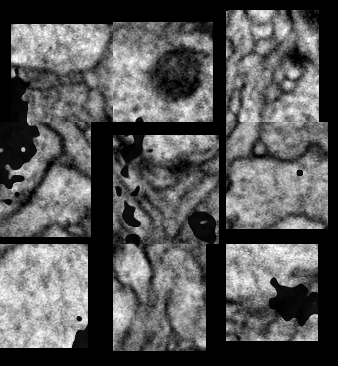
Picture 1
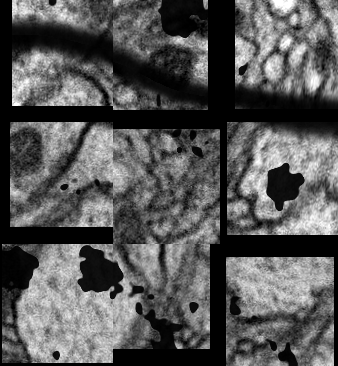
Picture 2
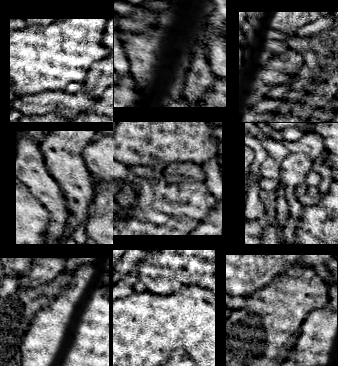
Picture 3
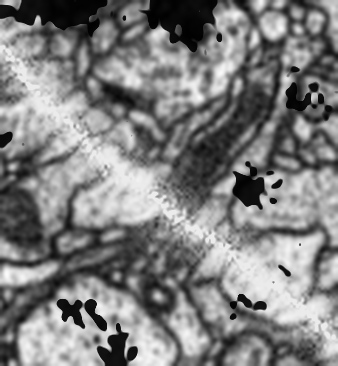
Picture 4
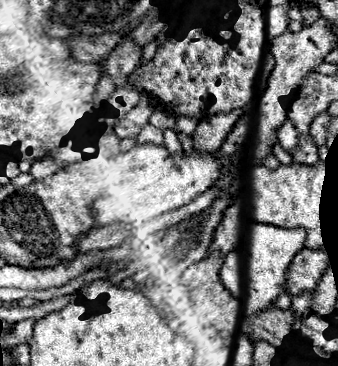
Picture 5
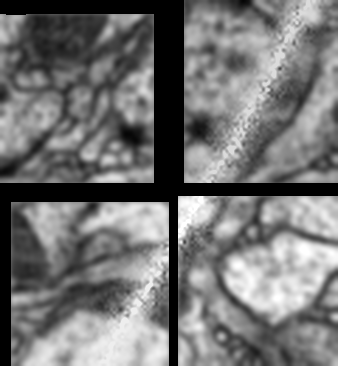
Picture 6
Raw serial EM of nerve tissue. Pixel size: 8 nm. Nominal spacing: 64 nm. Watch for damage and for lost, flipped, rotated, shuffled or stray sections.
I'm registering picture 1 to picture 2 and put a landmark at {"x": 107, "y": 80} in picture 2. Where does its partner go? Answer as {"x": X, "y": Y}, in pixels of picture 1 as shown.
{"x": 63, "y": 125}

